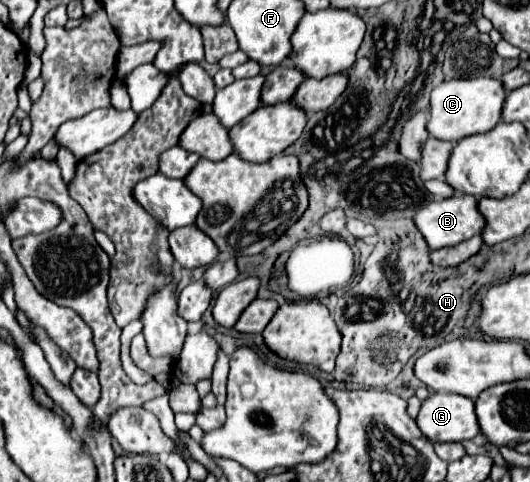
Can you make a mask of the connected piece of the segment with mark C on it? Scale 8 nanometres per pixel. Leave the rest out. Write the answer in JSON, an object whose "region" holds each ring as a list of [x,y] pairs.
{"region":[[[473,77],[473,79],[455,79],[441,83],[431,93],[431,117],[427,123],[427,131],[431,137],[439,141],[453,141],[453,143],[469,135],[487,133],[501,121],[503,101],[505,101],[505,91],[499,79]]]}

